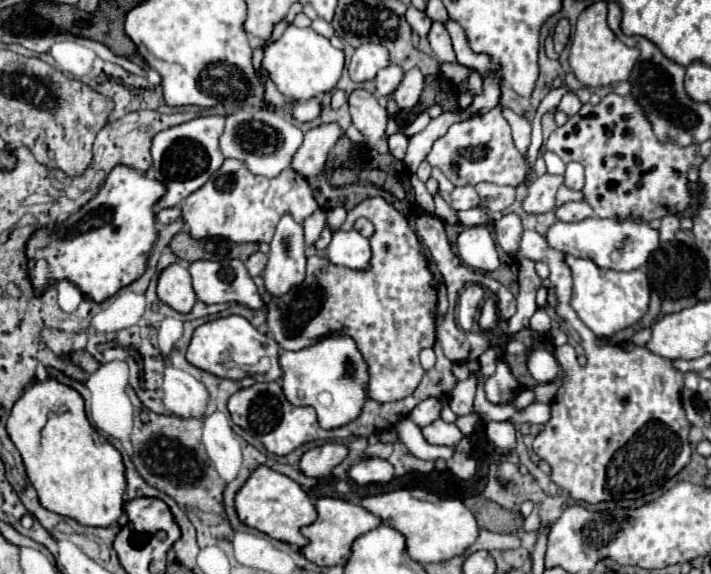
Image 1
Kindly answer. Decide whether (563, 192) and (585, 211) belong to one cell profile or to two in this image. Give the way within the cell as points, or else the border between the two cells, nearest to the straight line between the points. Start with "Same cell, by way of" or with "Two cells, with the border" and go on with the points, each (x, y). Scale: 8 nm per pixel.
Two cells, with the border (556, 206), (563, 205), (564, 203), (585, 200)

